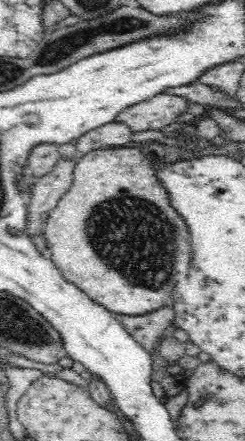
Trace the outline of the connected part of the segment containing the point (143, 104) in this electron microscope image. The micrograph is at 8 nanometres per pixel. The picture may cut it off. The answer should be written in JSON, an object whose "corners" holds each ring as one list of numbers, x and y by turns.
{"corners":[[157,93,121,107,111,121,125,124,131,131,160,129,174,123,174,117,186,111,185,99]]}

